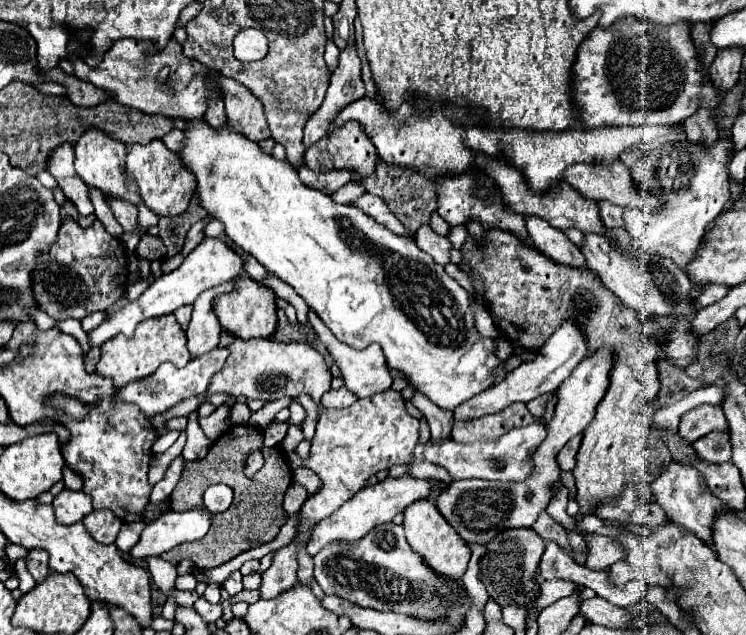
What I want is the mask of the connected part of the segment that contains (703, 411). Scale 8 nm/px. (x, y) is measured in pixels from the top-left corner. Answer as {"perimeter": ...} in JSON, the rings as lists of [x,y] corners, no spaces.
{"perimeter":[[[699,405],[691,411],[687,411],[685,415],[681,415],[681,423],[679,423],[679,433],[687,439],[687,441],[697,441],[699,437],[715,431],[715,429],[721,429],[725,431],[729,425],[727,425],[727,419],[723,415],[723,409],[717,407],[717,405]]]}

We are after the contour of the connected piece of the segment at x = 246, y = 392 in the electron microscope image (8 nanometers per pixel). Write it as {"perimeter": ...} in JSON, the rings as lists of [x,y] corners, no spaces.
{"perimeter":[[[235,339],[231,345],[231,355],[227,357],[223,369],[219,373],[215,373],[209,391],[205,395],[197,395],[191,399],[185,399],[183,403],[177,403],[175,407],[171,407],[171,411],[167,411],[165,415],[155,415],[151,417],[151,425],[153,429],[159,431],[159,435],[167,433],[165,425],[169,419],[173,417],[181,417],[181,415],[189,415],[193,411],[199,409],[199,405],[205,401],[207,395],[211,393],[227,393],[233,397],[247,397],[247,399],[263,399],[263,401],[273,401],[279,397],[299,397],[299,395],[311,395],[315,403],[319,403],[321,395],[331,387],[331,371],[325,365],[321,367],[303,367],[303,355],[311,355],[311,353],[319,353],[317,349],[313,349],[309,343],[279,343],[275,339]]]}

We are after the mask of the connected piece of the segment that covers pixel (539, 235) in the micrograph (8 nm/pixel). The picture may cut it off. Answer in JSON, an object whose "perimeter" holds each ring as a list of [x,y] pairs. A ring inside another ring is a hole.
{"perimeter":[[[527,217],[527,233],[533,243],[533,247],[549,257],[551,261],[575,269],[585,269],[585,257],[579,251],[577,245],[573,245],[565,233],[559,233],[551,229],[549,223],[543,223],[543,219],[537,217]]]}

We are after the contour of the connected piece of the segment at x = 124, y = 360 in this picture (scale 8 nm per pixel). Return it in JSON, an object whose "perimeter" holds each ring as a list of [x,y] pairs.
{"perimeter":[[[163,315],[159,319],[145,319],[137,325],[133,337],[117,335],[115,339],[107,341],[101,347],[101,359],[97,363],[97,373],[107,375],[113,379],[115,387],[125,387],[131,381],[139,381],[147,375],[153,375],[155,369],[169,361],[175,367],[185,367],[189,363],[191,355],[187,351],[187,337],[181,331],[179,323],[175,321],[175,315]]]}

